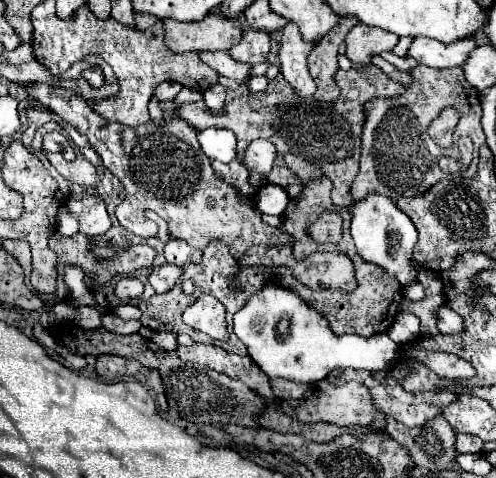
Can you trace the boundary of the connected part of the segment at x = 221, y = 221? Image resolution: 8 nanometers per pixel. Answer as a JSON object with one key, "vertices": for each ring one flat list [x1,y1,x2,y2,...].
{"vertices":[[31,83,25,85,25,91,33,101,57,113,63,121,83,133,101,157,103,165,123,183,127,197,117,207,115,215,127,231,139,237,153,235,155,223,147,221,145,211,155,211,167,221,171,237,181,237,195,249,205,249,211,241,219,239,229,247,235,259,239,259,251,245,271,247,291,241,285,231,265,225,259,217,259,211,253,205,241,203,237,189,213,173,211,161,197,143,197,129,185,121,149,121,139,127,137,139,135,129,119,127,117,123,101,119,91,111,85,99,71,89]]}

